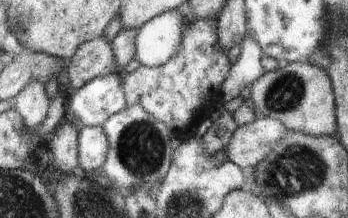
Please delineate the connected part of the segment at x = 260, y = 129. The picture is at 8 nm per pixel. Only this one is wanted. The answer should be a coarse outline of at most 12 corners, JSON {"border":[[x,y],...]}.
{"border":[[259,116],[237,126],[226,159],[256,167],[290,129]]}

